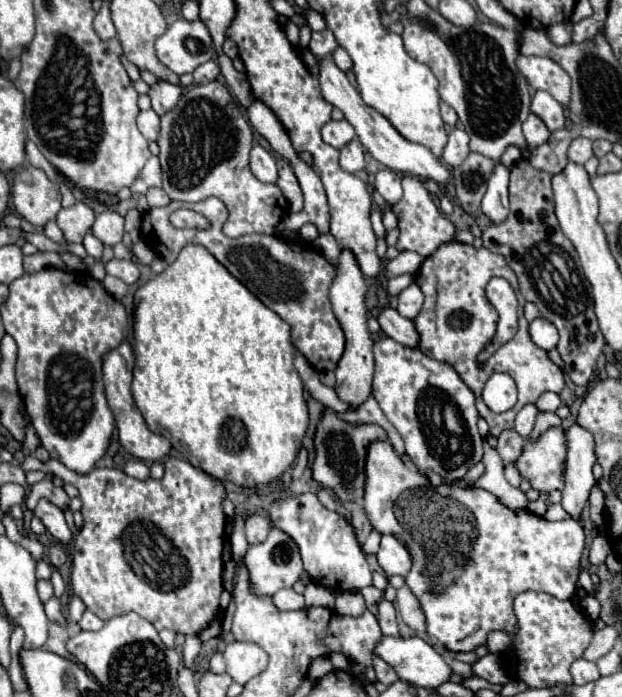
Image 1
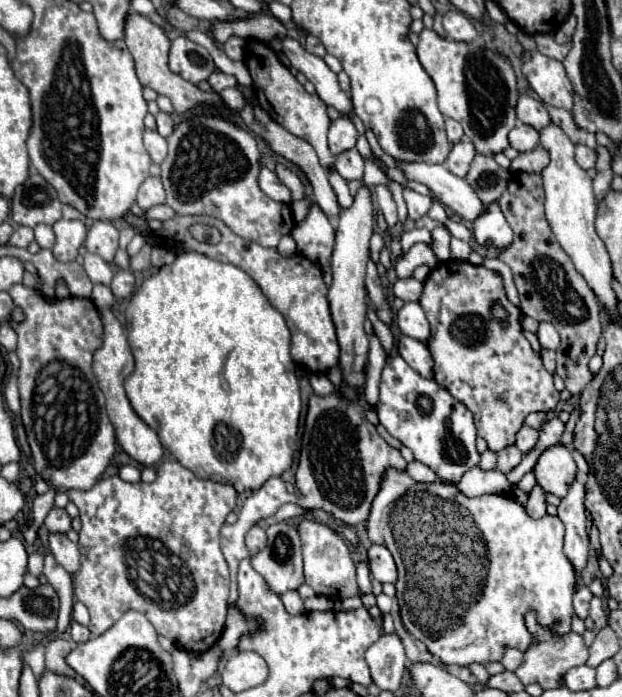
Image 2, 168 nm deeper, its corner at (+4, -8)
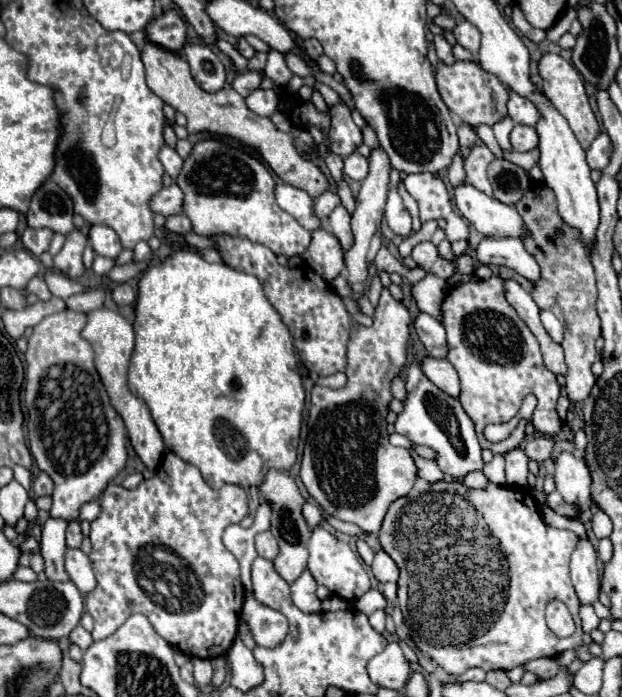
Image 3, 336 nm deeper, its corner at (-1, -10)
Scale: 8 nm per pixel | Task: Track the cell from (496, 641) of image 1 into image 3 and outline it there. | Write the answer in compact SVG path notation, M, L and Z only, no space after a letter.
M532 659L532 661L526 661L522 667L542 679L552 679L560 671L556 659Z

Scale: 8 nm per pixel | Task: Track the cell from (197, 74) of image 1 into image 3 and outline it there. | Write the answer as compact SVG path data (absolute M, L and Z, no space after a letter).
M248 71L248 73L236 75L232 87L234 87L242 97L246 97L246 95L252 93L254 89L258 89L260 79L262 79L262 73L258 73L258 71Z

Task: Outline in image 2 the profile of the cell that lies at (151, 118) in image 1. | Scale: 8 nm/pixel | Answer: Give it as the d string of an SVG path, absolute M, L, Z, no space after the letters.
M145 131L143 141L145 141L145 149L149 151L153 163L161 165L163 159L167 157L167 141L157 131Z

